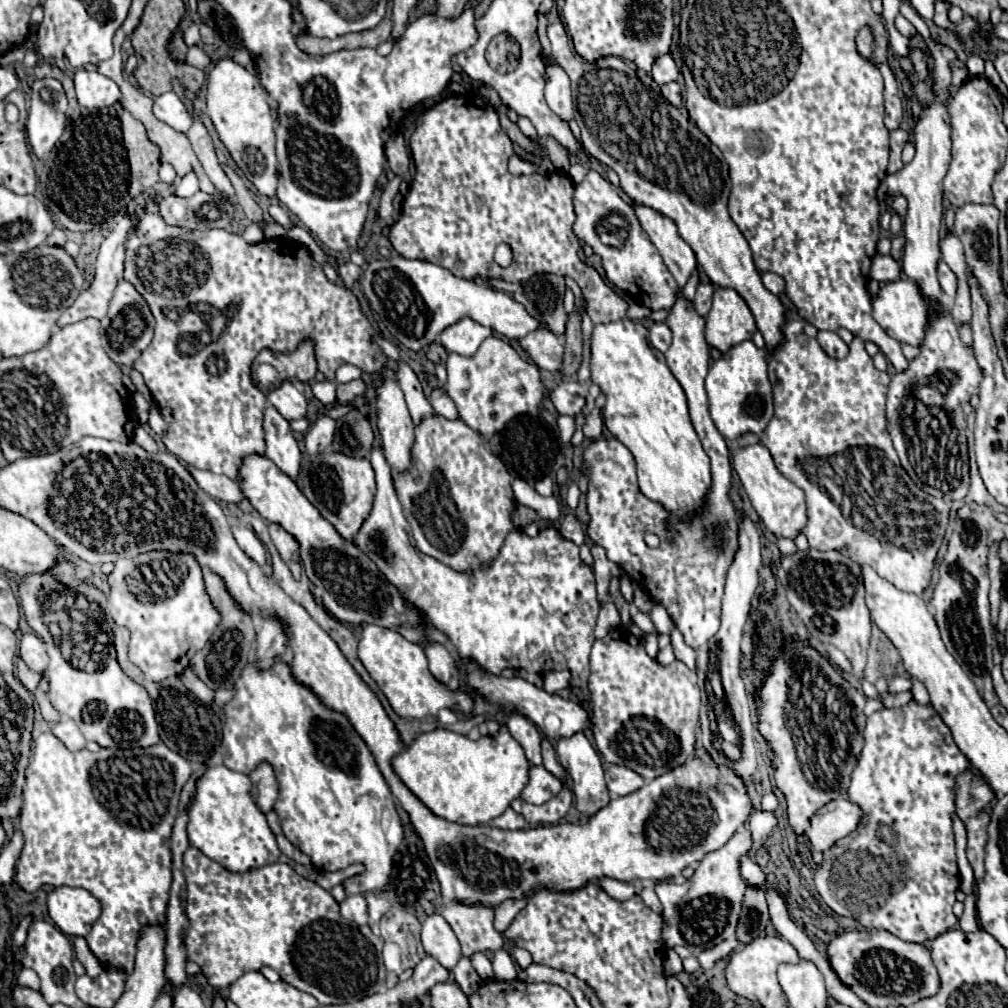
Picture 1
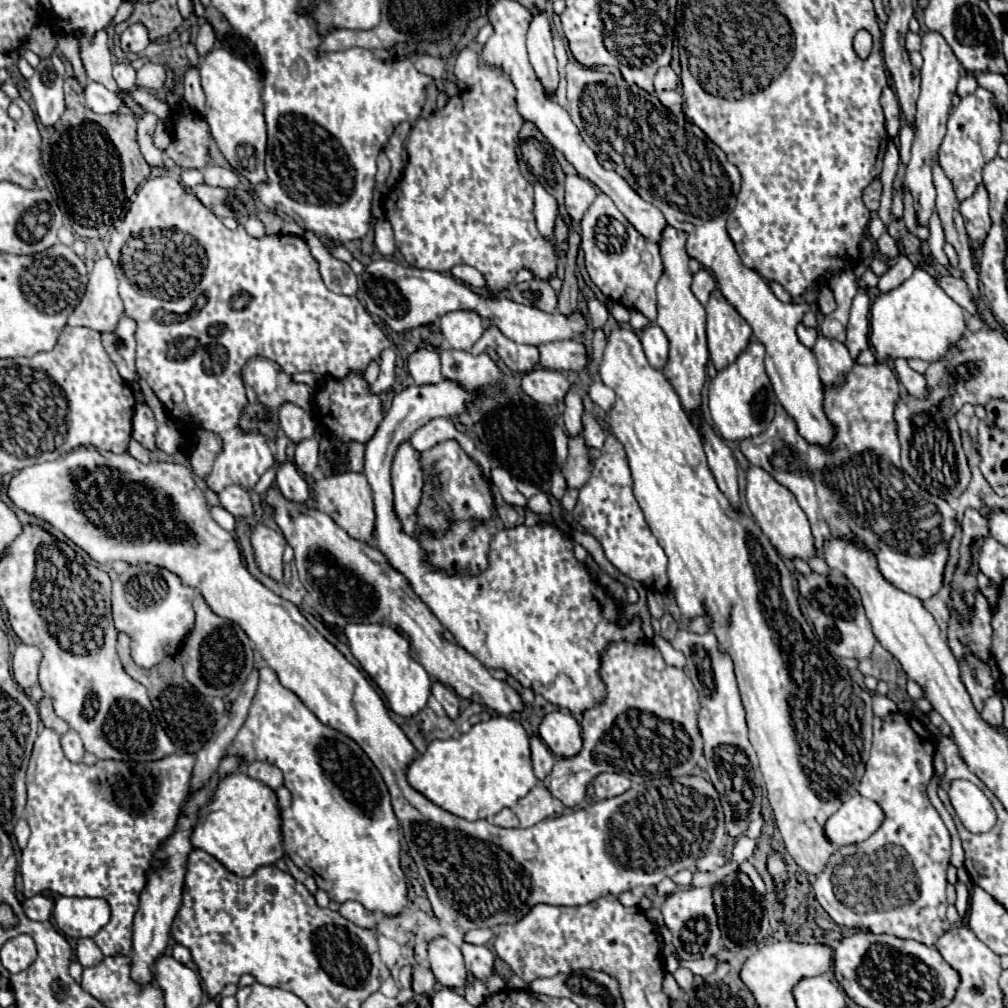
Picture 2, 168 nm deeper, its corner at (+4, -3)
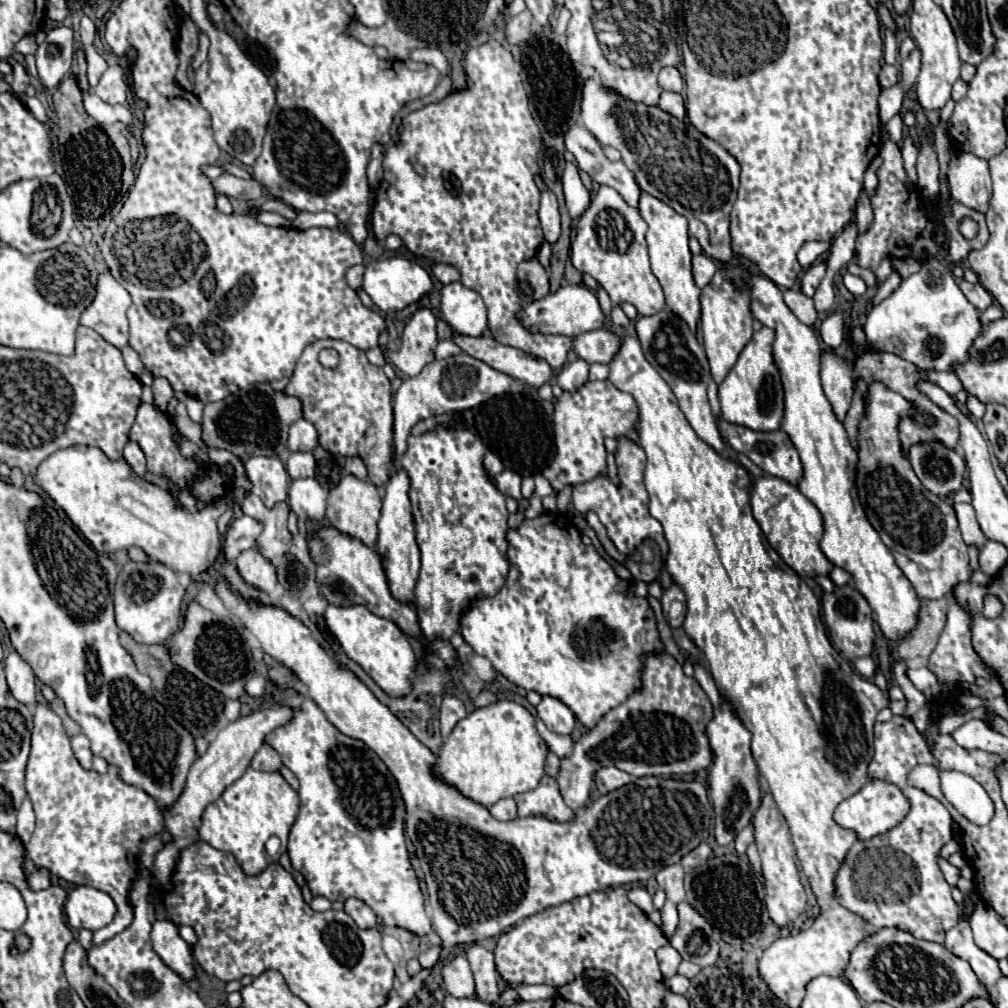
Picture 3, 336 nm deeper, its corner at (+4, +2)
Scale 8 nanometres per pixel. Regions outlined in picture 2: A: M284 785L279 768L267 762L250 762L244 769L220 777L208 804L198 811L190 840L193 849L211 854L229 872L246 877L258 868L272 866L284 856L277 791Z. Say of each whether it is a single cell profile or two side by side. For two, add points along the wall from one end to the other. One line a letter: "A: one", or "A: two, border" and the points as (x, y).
A: two, border (244, 769), (248, 775), (262, 781), (275, 793)

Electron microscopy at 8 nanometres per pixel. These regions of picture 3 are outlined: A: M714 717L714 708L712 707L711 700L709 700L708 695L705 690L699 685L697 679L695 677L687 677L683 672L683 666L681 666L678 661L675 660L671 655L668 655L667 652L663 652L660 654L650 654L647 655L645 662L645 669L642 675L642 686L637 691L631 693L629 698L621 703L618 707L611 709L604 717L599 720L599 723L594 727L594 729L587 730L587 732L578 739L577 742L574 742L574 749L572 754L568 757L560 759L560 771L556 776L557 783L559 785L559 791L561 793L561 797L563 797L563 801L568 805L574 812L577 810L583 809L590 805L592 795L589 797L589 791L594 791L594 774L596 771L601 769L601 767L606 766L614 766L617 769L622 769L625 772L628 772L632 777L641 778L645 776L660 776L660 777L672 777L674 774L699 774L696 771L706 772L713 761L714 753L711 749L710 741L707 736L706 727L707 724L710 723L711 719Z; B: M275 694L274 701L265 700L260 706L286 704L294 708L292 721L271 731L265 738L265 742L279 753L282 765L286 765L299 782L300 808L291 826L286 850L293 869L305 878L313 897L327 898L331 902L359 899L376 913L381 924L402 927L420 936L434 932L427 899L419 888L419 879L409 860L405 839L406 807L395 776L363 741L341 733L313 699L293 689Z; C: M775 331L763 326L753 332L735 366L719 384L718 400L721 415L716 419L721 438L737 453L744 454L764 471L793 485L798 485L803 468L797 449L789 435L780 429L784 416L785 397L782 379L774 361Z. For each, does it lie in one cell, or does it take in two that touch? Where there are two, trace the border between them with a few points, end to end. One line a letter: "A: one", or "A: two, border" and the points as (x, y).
A: one
B: one
C: two, border (719, 416), (729, 422), (742, 424), (758, 431), (777, 430), (779, 427)

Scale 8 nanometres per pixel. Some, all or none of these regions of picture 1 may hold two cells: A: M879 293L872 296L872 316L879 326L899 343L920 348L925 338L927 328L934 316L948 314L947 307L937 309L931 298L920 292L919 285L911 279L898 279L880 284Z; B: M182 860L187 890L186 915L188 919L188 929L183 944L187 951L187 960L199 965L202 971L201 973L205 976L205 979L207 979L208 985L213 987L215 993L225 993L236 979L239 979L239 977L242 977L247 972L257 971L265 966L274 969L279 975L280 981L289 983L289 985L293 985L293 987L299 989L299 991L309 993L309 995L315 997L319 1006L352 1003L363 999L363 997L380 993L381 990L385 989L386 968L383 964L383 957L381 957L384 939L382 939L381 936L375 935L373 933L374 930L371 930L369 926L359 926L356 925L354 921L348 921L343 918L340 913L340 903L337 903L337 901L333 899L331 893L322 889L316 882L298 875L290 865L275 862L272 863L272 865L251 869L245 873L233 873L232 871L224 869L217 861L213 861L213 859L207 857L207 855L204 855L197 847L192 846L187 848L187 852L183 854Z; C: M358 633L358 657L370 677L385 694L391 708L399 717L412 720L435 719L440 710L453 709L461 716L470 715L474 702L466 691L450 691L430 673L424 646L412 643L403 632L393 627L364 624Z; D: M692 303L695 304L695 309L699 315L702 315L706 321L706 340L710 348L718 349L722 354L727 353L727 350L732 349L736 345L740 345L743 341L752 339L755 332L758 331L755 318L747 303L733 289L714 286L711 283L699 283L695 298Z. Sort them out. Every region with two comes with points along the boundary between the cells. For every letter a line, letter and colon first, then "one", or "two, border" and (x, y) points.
A: one
B: one
C: one
D: two, border (715, 287), (711, 298), (711, 306), (705, 317)

